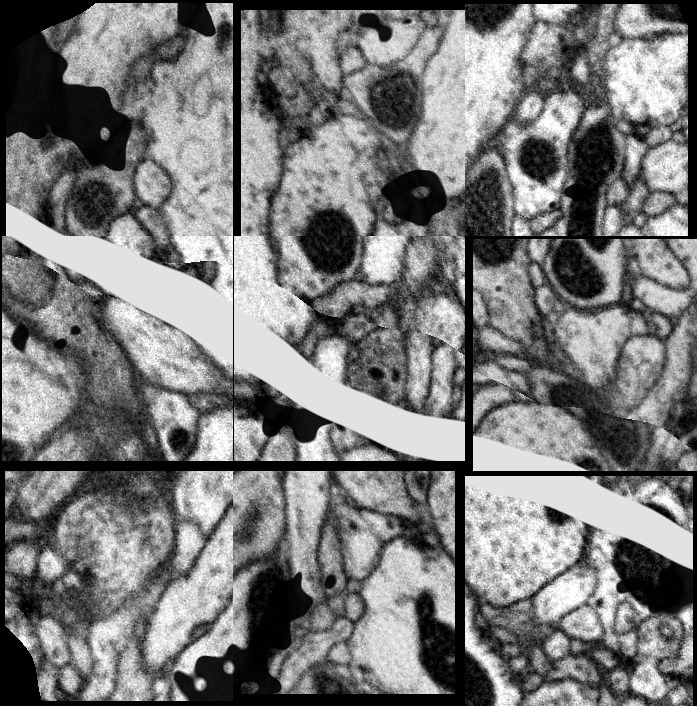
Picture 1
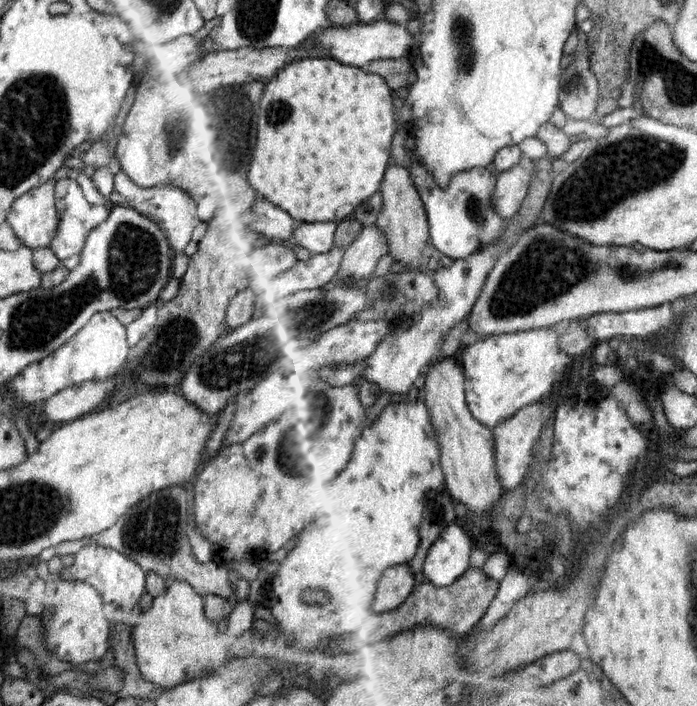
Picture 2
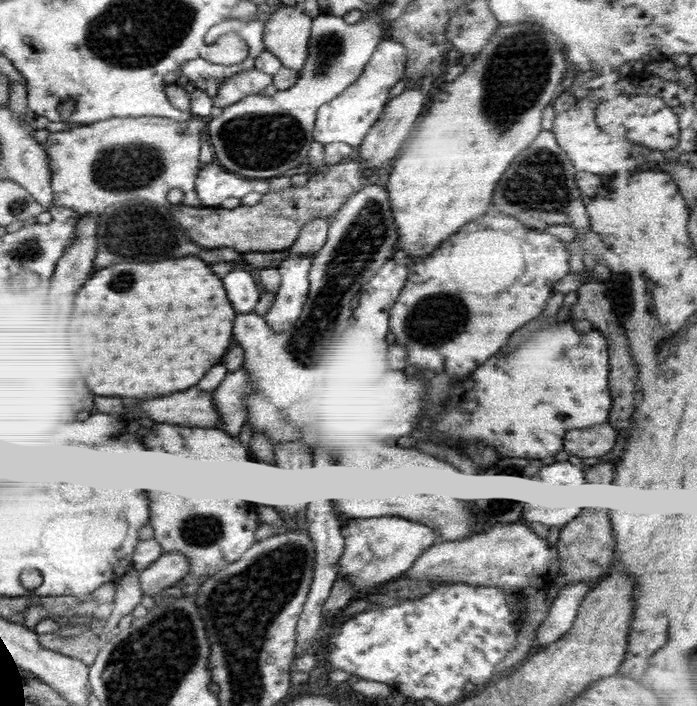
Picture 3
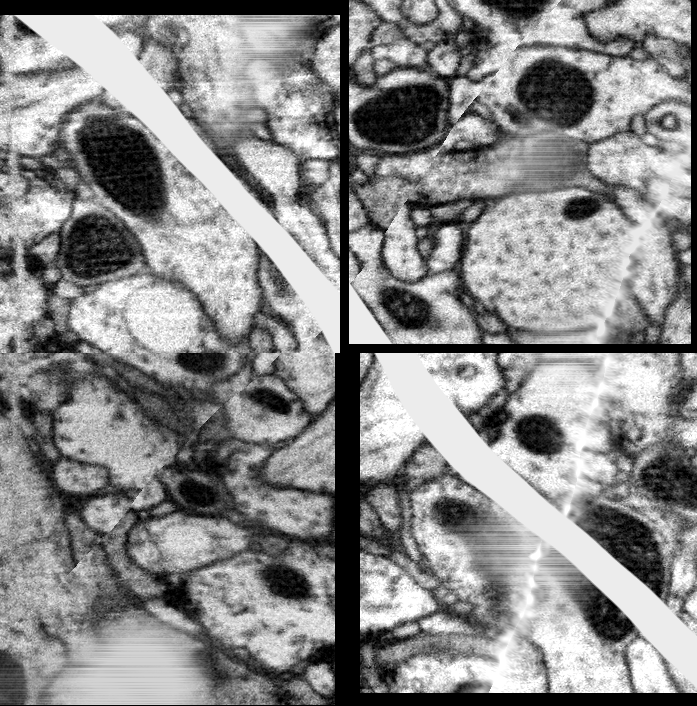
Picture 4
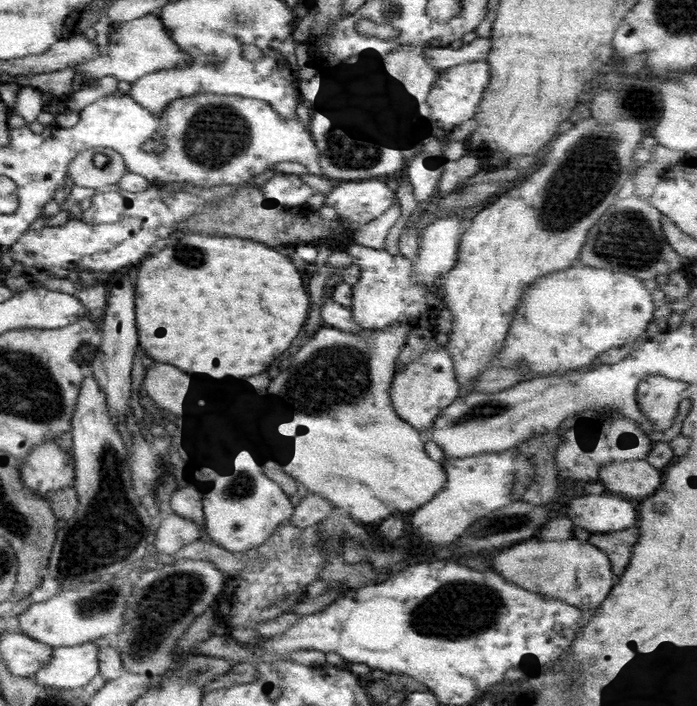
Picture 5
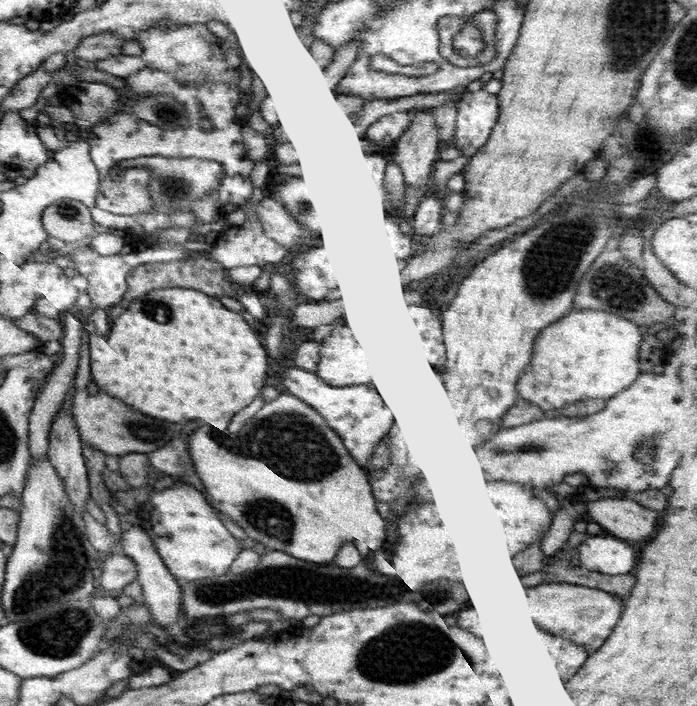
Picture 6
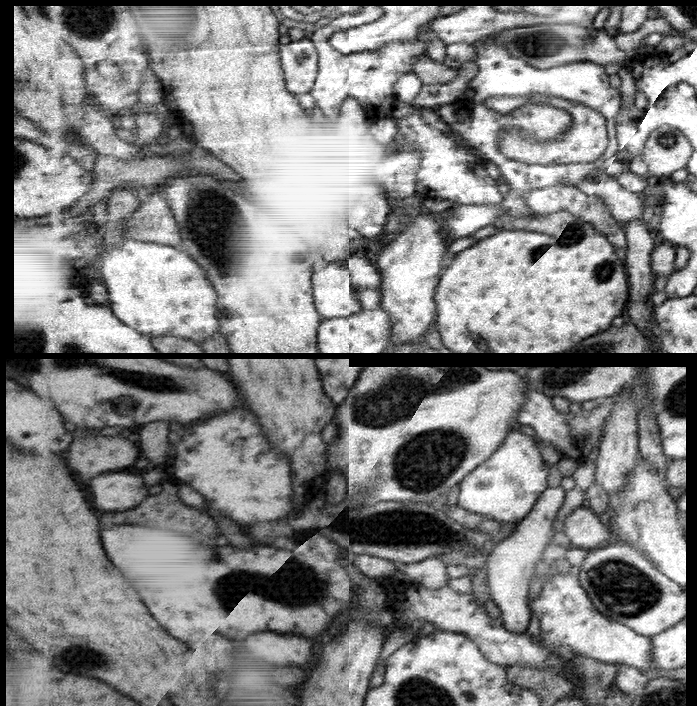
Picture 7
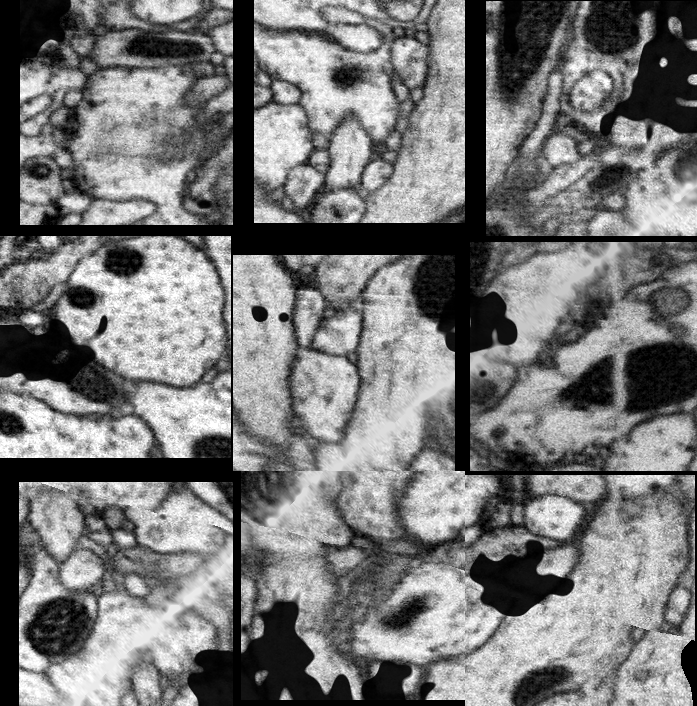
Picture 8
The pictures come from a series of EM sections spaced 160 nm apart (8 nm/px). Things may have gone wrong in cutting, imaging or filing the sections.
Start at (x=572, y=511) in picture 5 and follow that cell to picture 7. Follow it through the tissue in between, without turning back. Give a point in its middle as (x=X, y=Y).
(x=117, y=491)

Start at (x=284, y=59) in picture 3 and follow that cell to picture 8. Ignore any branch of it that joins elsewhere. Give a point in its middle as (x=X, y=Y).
(x=348, y=149)

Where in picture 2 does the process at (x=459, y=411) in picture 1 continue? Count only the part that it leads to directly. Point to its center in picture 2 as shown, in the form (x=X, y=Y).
(x=318, y=236)

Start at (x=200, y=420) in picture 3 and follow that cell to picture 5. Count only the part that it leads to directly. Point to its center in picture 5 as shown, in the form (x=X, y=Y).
(x=166, y=385)

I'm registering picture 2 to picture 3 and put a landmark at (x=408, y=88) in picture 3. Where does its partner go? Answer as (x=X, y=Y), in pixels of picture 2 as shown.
(x=70, y=400)

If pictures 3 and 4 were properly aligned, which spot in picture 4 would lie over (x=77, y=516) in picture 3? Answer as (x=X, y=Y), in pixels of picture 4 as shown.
(x=663, y=390)

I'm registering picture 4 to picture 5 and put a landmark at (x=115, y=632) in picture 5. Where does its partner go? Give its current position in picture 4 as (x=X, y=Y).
(x=661, y=573)

